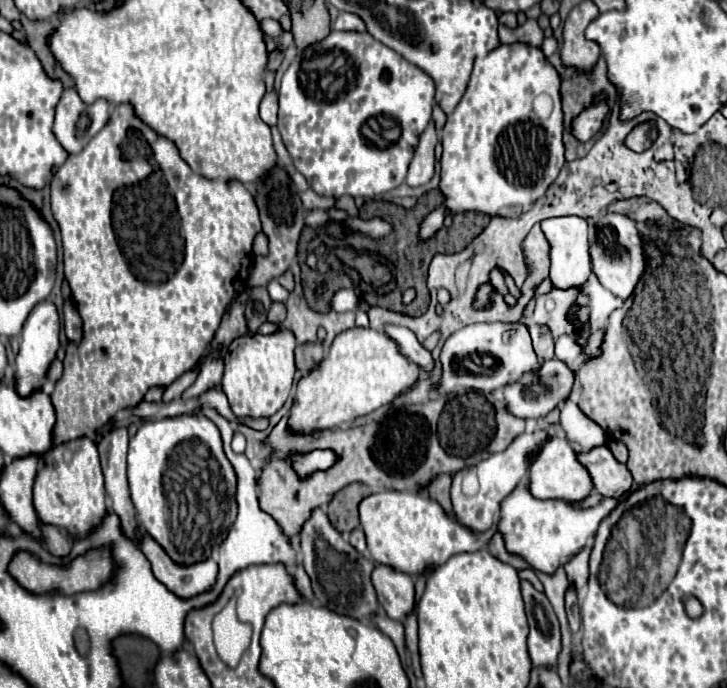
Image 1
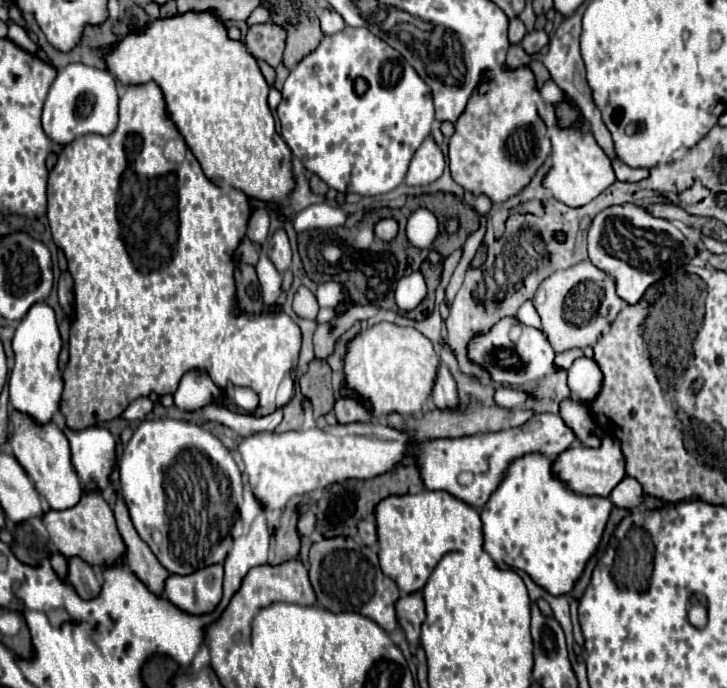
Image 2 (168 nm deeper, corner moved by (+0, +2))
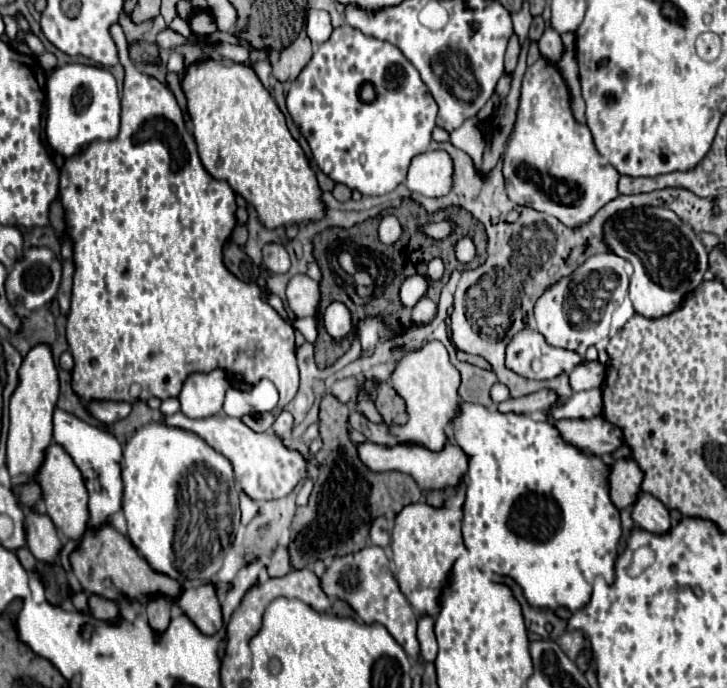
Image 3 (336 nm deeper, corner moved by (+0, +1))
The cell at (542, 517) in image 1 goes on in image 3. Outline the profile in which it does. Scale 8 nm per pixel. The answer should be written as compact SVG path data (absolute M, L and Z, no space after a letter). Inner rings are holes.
M461 403L461 415L457 415L457 421L451 425L453 441L465 451L469 457L469 469L467 469L467 493L465 493L465 503L463 503L463 519L461 519L461 533L463 541L469 553L477 557L479 565L485 565L493 573L501 577L511 577L523 591L527 603L531 607L567 607L571 613L583 609L593 591L593 581L595 577L603 577L607 585L613 585L615 581L615 559L617 559L617 545L621 539L621 519L617 507L609 499L609 471L611 467L597 455L589 455L581 449L577 449L571 443L565 443L559 429L555 423L543 419L535 421L525 413L499 413L499 411L489 411L483 405L473 405L473 403Z

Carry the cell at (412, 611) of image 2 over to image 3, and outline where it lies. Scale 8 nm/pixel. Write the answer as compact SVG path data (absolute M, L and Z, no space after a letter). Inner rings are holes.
M421 617L417 627L417 637L421 643L421 659L423 661L435 661L437 657L437 639L433 633L435 621L431 617Z

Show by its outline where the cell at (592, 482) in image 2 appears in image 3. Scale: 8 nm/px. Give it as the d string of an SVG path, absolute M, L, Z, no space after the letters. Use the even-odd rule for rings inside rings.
M619 459L613 463L613 473L609 473L611 497L617 509L627 509L635 505L641 495L643 471L635 463L635 459Z

